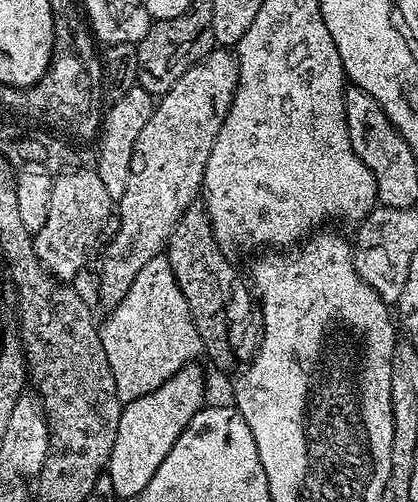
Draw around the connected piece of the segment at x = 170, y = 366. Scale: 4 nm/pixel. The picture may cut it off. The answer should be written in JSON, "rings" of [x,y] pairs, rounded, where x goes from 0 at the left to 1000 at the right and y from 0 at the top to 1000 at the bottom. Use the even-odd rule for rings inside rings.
{"rings":[[[397,506],[366,512],[366,520],[356,520],[337,544],[328,544],[328,560],[318,560],[309,584],[299,584],[282,612],[254,633],[256,645],[249,641],[242,651],[251,711],[261,711],[261,735],[270,735],[282,753],[285,785],[297,797],[311,799],[333,787],[366,783],[366,775],[395,767],[395,759],[414,753],[435,731],[464,725],[474,717],[467,713],[488,705],[486,681],[467,653],[443,584],[414,548]]]}

